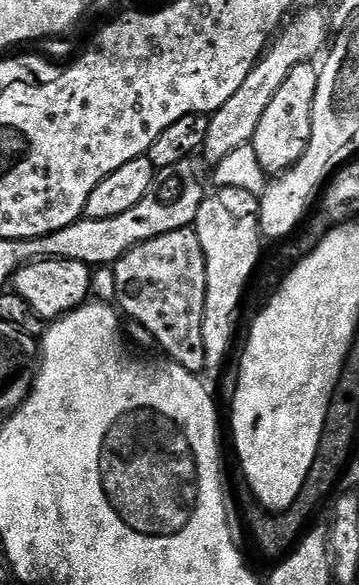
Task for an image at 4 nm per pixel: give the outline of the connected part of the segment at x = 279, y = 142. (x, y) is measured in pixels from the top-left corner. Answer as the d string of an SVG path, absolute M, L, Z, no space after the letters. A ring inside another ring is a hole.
M307 62L293 64L288 69L282 86L278 86L278 94L270 98L270 106L266 106L266 114L262 114L262 122L258 122L258 130L254 130L254 138L251 142L265 174L285 172L306 150L312 125L314 94L318 90L319 77L315 63L313 65Z

